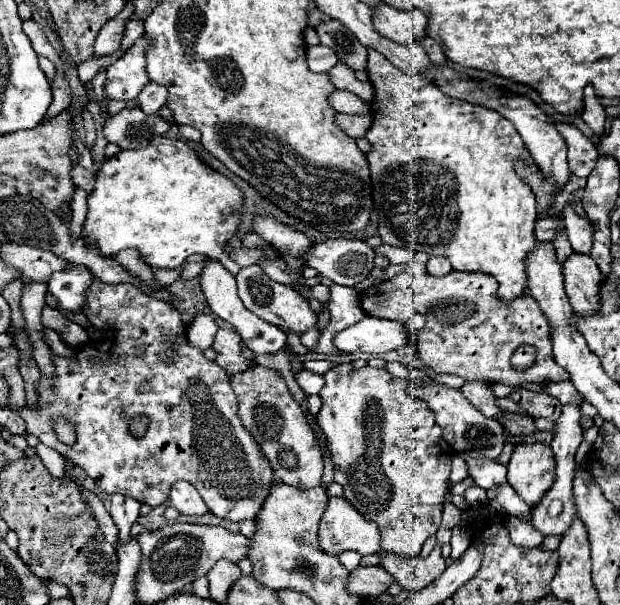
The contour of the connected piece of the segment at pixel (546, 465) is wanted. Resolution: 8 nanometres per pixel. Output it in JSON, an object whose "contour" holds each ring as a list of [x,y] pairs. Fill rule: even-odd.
{"contour":[[[543,444],[515,446],[507,470],[507,482],[529,506],[539,502],[555,482],[555,458]]]}

